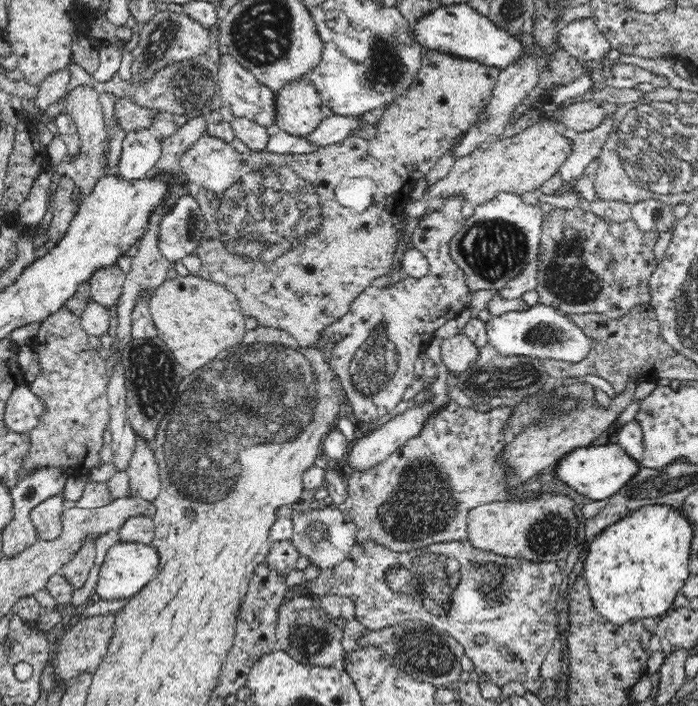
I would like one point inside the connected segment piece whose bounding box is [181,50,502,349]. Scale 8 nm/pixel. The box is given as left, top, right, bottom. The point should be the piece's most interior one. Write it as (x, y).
(276, 236)

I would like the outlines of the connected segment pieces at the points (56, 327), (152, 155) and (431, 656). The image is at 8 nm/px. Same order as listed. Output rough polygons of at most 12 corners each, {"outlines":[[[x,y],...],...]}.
{"outlines":[[[66,305],[31,345],[44,403],[20,478],[87,478],[111,417],[107,361]],[[154,131],[123,140],[118,177],[144,180],[161,157]],[[404,620],[356,639],[437,688],[458,684],[464,647]]]}

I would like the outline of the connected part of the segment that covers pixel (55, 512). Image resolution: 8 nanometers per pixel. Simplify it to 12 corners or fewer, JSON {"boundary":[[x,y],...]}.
{"boundary":[[62,496],[31,511],[39,539],[62,536],[65,511]]}

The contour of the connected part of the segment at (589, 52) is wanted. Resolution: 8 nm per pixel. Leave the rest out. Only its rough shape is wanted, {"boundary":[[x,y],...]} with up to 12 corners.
{"boundary":[[593,18],[561,28],[562,49],[582,62],[611,45]]}

